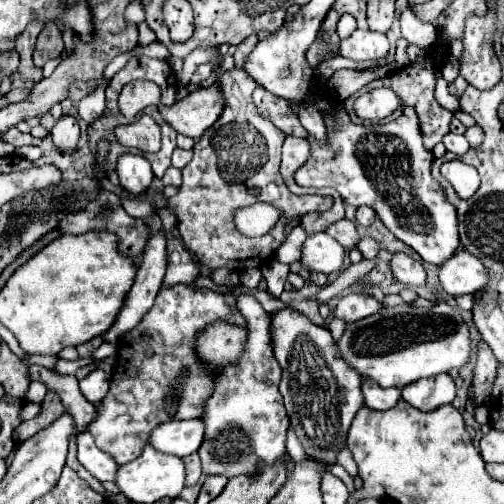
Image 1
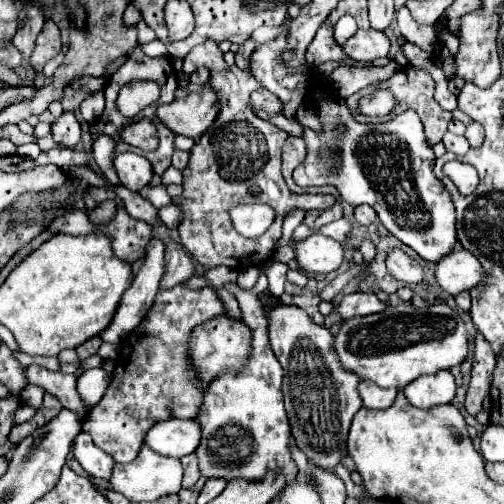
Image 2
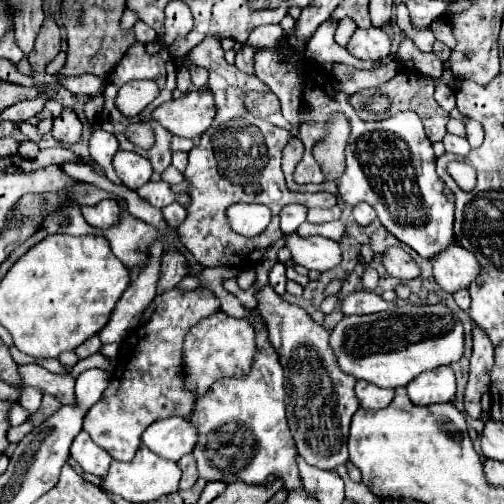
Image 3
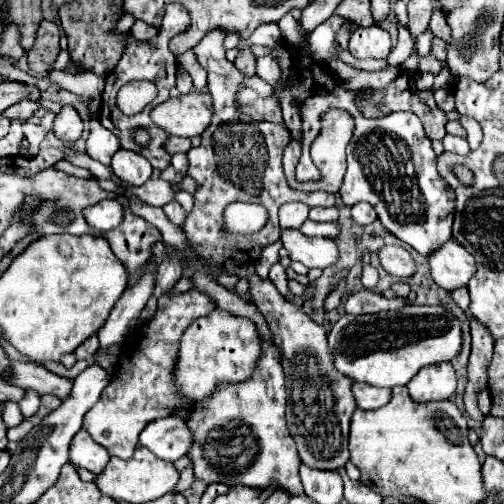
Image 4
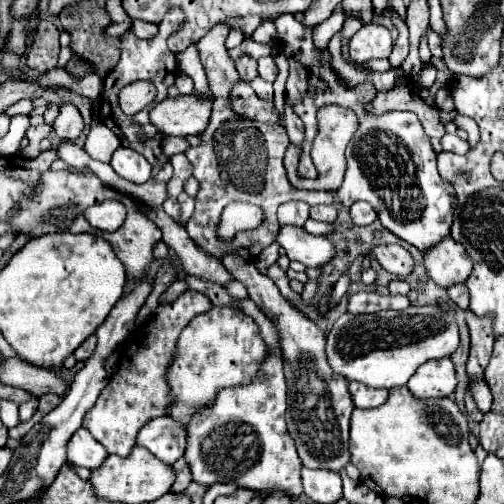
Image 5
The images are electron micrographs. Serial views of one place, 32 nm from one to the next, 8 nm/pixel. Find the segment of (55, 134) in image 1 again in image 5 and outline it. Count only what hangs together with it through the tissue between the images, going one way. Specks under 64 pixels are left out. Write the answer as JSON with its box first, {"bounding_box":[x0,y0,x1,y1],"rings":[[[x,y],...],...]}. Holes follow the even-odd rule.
{"bounding_box":[54,104,84,140],"rings":[[[72,104],[60,106],[60,114],[54,120],[54,132],[62,140],[76,140],[82,134],[82,128],[84,128],[84,122],[78,108]]]}

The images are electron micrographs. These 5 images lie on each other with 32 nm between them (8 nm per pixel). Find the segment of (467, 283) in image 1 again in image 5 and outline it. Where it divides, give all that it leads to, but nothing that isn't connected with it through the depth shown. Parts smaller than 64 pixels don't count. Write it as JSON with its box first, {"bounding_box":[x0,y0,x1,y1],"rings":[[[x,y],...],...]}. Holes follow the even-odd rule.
{"bounding_box":[424,238,472,288],"rings":[[[444,238],[440,244],[432,246],[424,254],[424,266],[430,278],[442,288],[462,284],[472,274],[472,258],[464,252],[464,246],[452,238]]]}

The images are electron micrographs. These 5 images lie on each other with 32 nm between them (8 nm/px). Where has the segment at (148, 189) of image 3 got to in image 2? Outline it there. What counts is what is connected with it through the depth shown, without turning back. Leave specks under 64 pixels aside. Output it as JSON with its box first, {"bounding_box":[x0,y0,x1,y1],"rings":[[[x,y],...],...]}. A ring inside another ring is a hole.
{"bounding_box":[140,184,170,208],"rings":[[[162,184],[162,186],[156,186],[156,188],[152,188],[152,186],[146,186],[142,192],[140,192],[140,196],[142,198],[146,198],[146,200],[150,200],[156,208],[162,208],[162,206],[168,206],[170,204],[170,196],[166,194],[166,186]]]}

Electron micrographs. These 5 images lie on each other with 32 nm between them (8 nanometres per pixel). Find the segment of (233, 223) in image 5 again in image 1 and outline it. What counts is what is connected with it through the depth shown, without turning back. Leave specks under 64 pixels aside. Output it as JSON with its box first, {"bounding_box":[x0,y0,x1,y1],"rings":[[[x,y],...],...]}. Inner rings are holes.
{"bounding_box":[236,204,280,238],"rings":[[[254,204],[236,212],[236,226],[238,230],[249,238],[261,237],[276,226],[280,220],[280,210],[270,204]]]}

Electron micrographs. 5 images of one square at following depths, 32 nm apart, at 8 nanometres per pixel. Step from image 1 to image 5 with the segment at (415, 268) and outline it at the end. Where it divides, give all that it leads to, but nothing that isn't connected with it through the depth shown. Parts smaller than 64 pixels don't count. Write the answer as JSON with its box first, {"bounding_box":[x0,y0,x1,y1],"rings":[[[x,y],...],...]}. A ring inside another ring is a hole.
{"bounding_box":[370,244,414,278],"rings":[[[390,244],[390,246],[376,246],[370,254],[374,254],[380,262],[380,266],[390,272],[396,274],[400,278],[408,276],[414,270],[414,260],[410,256],[408,250],[404,250],[398,244]]]}

